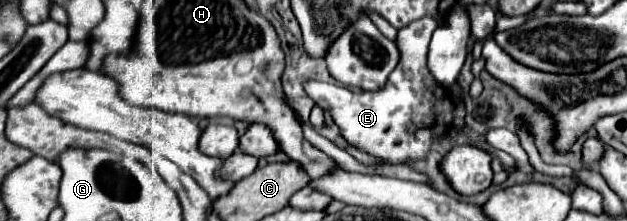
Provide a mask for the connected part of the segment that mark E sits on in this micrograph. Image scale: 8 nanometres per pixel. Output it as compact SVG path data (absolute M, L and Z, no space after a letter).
M422 18L406 28L398 30L398 50L400 62L392 72L386 88L378 92L352 92L344 86L308 82L306 92L324 110L330 112L332 120L338 124L342 138L382 162L404 164L426 160L430 146L436 138L442 138L454 120L454 102L442 84L434 82L430 76L426 56L430 36L438 22L432 18Z

